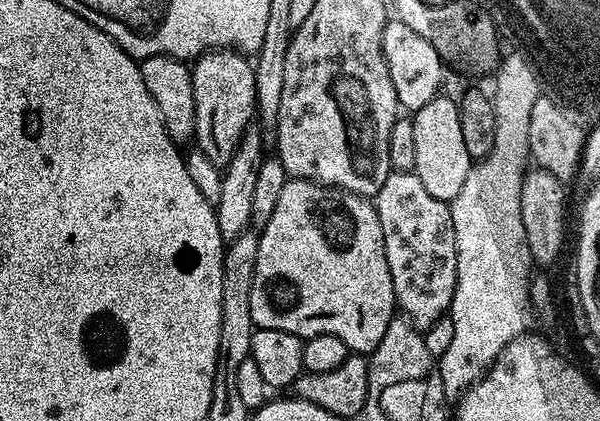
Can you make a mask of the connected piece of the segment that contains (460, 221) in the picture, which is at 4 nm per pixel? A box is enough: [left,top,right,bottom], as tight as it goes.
[437,52,540,400]

